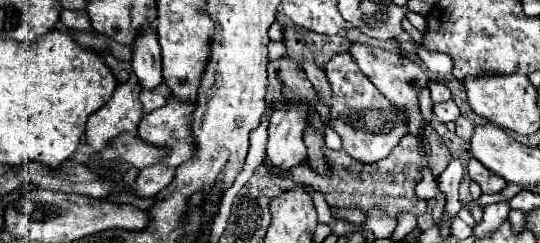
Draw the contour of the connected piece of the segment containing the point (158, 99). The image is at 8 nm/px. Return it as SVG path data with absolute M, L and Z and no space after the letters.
M162 83L160 87L156 87L154 91L146 91L146 89L142 89L142 93L140 93L140 101L142 101L142 113L150 113L150 111L154 111L156 107L162 107L164 103L166 103L166 99L168 99L168 87Z

